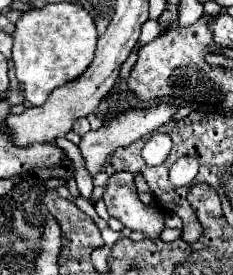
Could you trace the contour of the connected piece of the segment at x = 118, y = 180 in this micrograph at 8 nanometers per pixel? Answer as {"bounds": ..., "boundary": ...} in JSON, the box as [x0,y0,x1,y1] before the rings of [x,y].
{"bounds":[104,173,164,239],"boundary":[[[114,173],[104,191],[104,203],[110,217],[122,221],[130,231],[140,231],[146,239],[158,239],[164,229],[164,217],[150,205],[142,205],[134,187],[132,173]]]}

